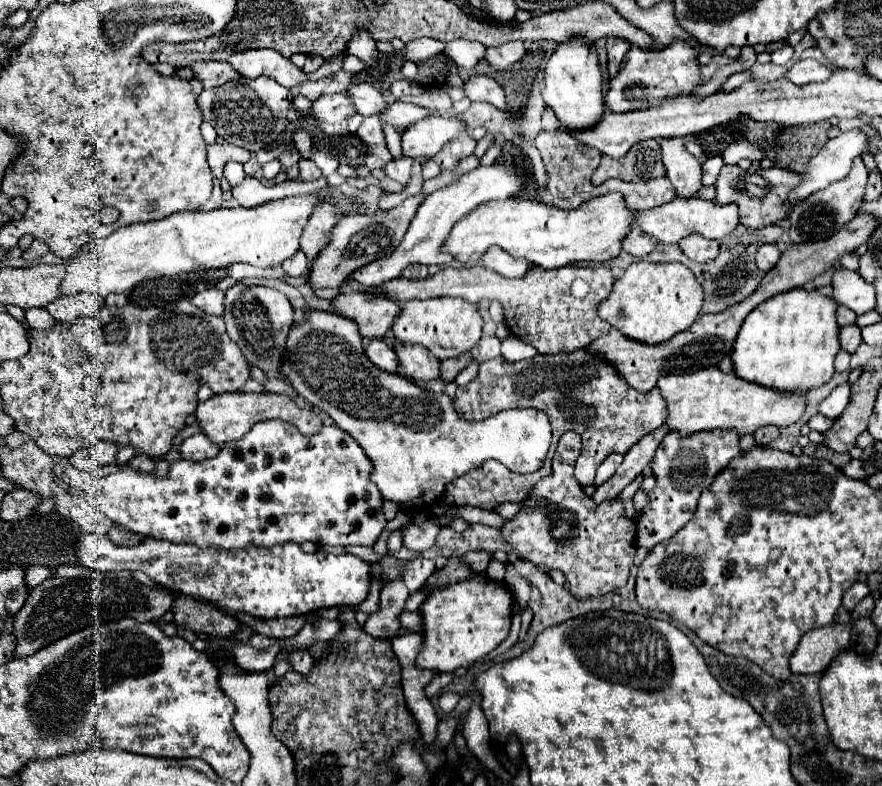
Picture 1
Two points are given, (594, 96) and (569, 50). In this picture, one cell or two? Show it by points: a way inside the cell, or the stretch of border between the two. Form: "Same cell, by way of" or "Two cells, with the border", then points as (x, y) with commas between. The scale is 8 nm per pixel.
Same cell, by way of (584, 75)

